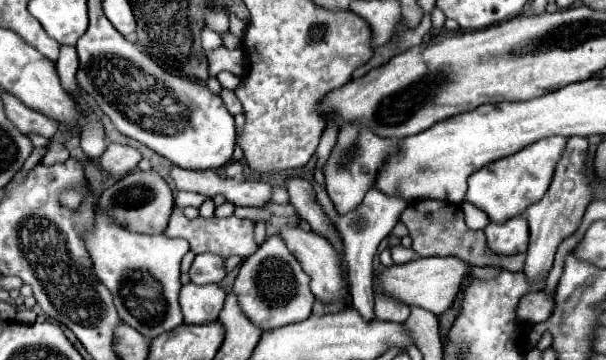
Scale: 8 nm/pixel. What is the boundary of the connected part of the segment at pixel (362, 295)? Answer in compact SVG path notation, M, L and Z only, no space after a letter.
M371 188L363 202L347 212L345 216L337 214L335 212L335 226L341 230L341 236L343 236L343 244L345 244L345 260L349 264L349 282L351 282L351 296L353 296L353 308L361 314L361 318L367 318L367 320L373 320L375 314L373 314L373 268L371 268L371 262L373 262L373 256L377 252L377 246L381 244L381 240L385 236L389 236L389 232L393 230L393 226L397 224L401 212L405 210L407 202L397 198L397 196L385 196L383 192Z

